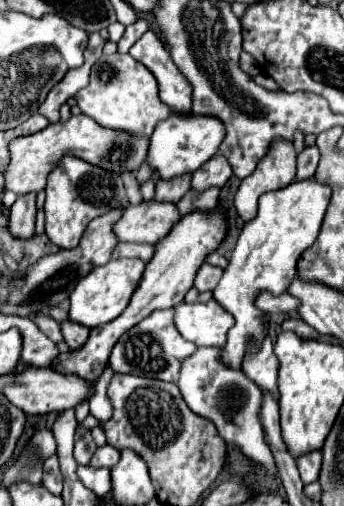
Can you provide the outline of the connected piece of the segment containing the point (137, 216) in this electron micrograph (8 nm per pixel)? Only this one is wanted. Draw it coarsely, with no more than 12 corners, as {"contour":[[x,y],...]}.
{"contour":[[176,203],[128,205],[114,233],[156,245],[180,219]]}

